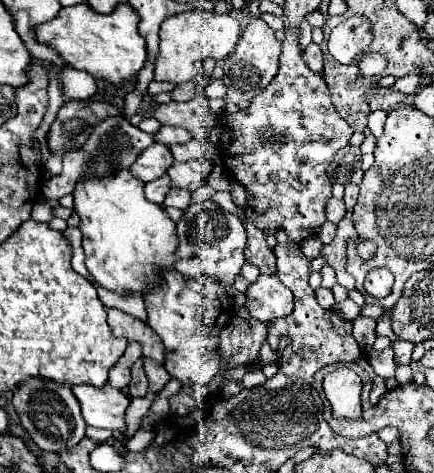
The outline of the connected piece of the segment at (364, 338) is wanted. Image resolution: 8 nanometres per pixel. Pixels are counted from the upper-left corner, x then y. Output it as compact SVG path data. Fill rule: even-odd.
M356 316L352 320L352 332L354 332L354 338L356 342L362 346L364 352L370 352L372 350L372 344L376 340L376 334L374 334L374 328L376 328L376 320L368 318L368 316Z

